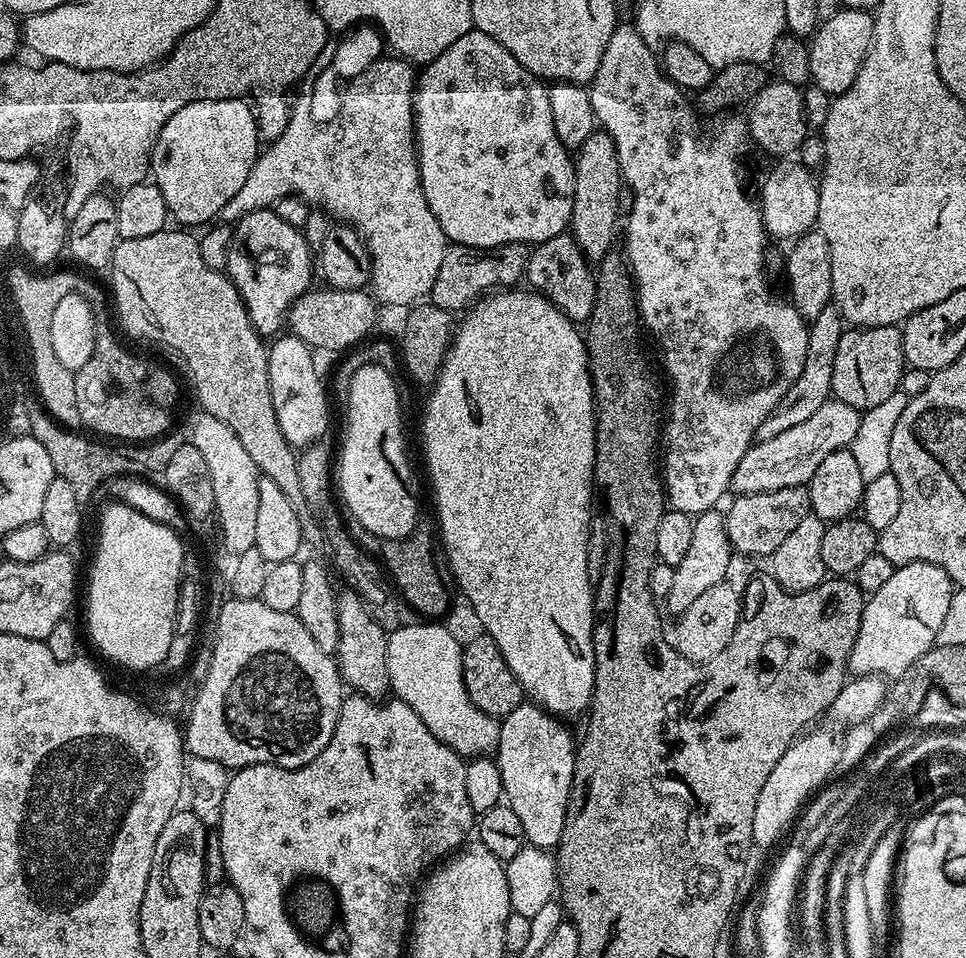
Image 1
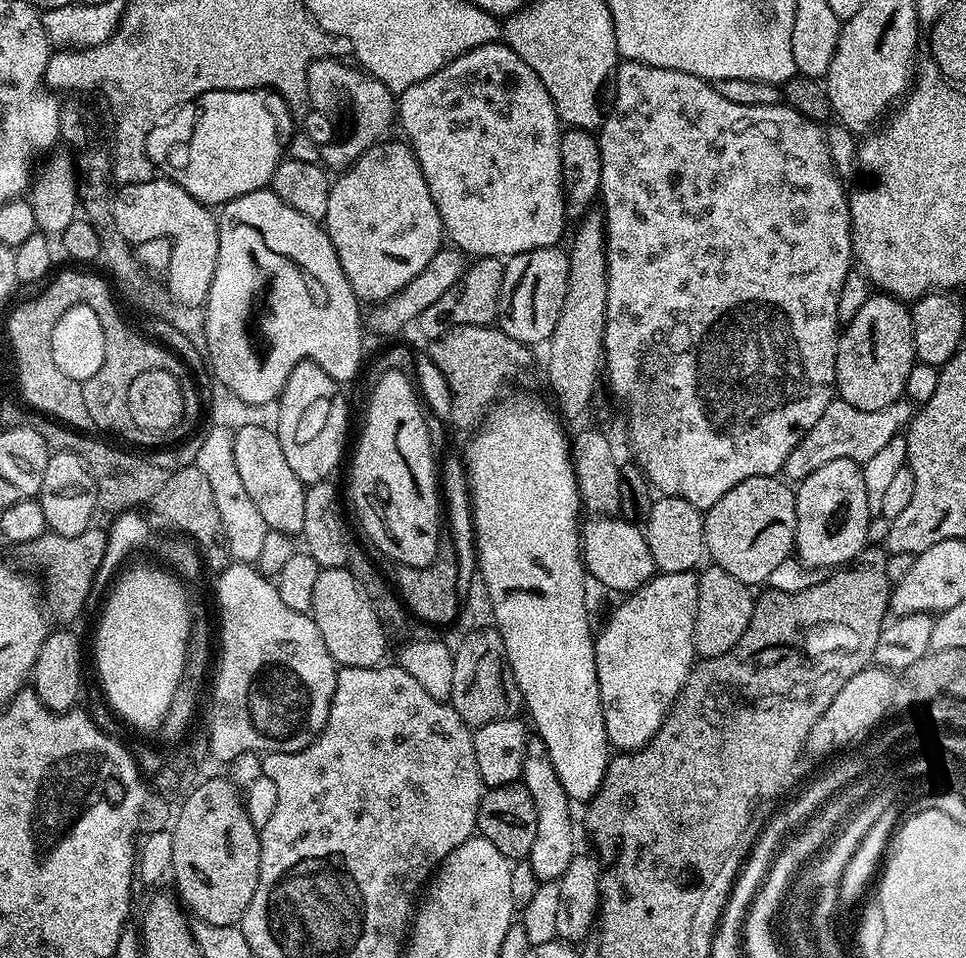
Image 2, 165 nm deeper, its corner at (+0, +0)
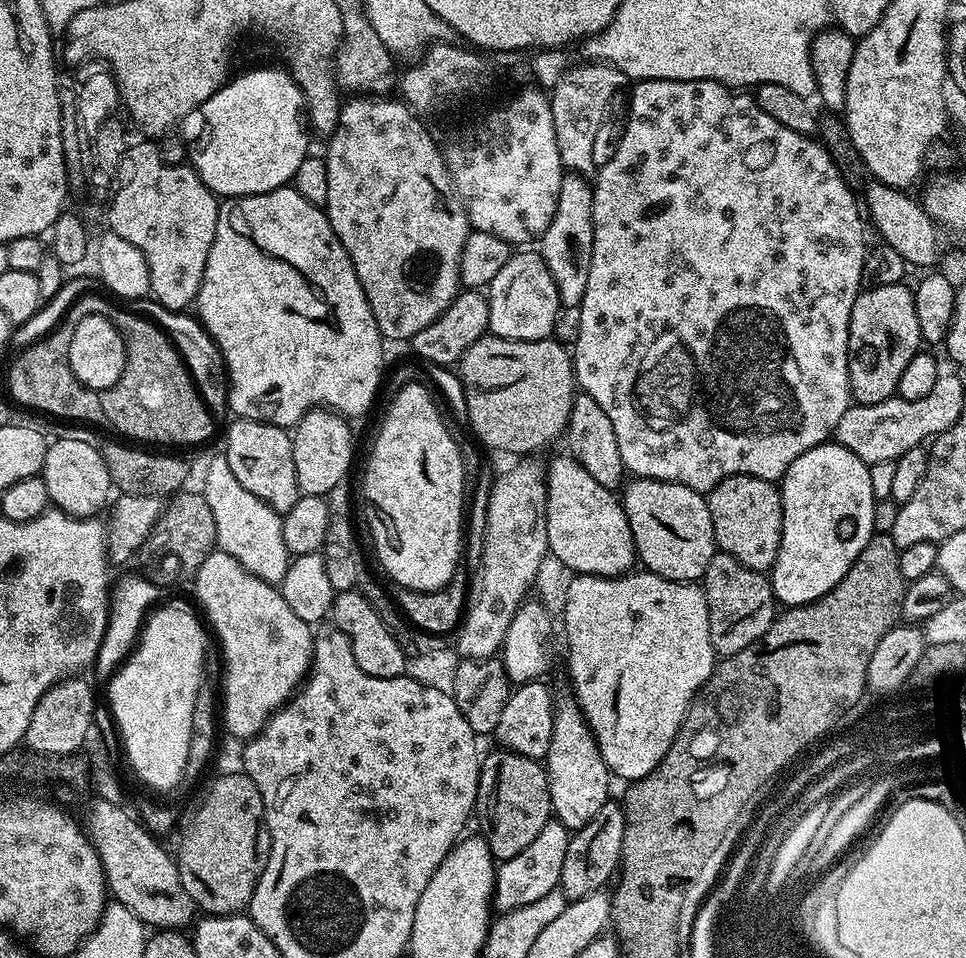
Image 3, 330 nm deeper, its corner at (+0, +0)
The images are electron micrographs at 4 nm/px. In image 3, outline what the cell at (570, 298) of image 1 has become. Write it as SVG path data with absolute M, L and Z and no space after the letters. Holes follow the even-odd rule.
M513 251L512 257L494 274L492 283L486 289L488 297L488 332L507 340L546 340L556 328L556 315L562 312L558 298L558 286L550 278L550 270L540 257L539 251Z

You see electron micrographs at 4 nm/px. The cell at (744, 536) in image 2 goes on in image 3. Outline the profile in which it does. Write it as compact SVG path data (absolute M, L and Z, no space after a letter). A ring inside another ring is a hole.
M738 474L718 482L706 496L719 551L730 554L755 572L767 573L778 558L782 538L782 498L771 480Z

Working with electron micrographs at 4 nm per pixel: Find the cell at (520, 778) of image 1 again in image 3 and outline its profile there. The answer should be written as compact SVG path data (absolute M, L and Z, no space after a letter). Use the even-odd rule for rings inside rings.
M555 818L542 826L542 834L522 850L522 854L514 854L514 858L503 861L495 869L495 888L492 894L492 904L497 913L509 912L518 906L526 906L537 898L550 894L560 883L562 862L566 862L566 846L568 845L569 829L562 821Z

